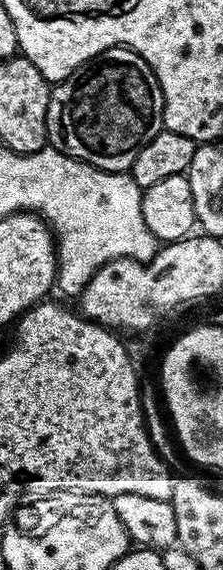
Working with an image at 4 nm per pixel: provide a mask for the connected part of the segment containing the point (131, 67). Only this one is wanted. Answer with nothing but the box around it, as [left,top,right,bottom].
[46,45,164,173]

